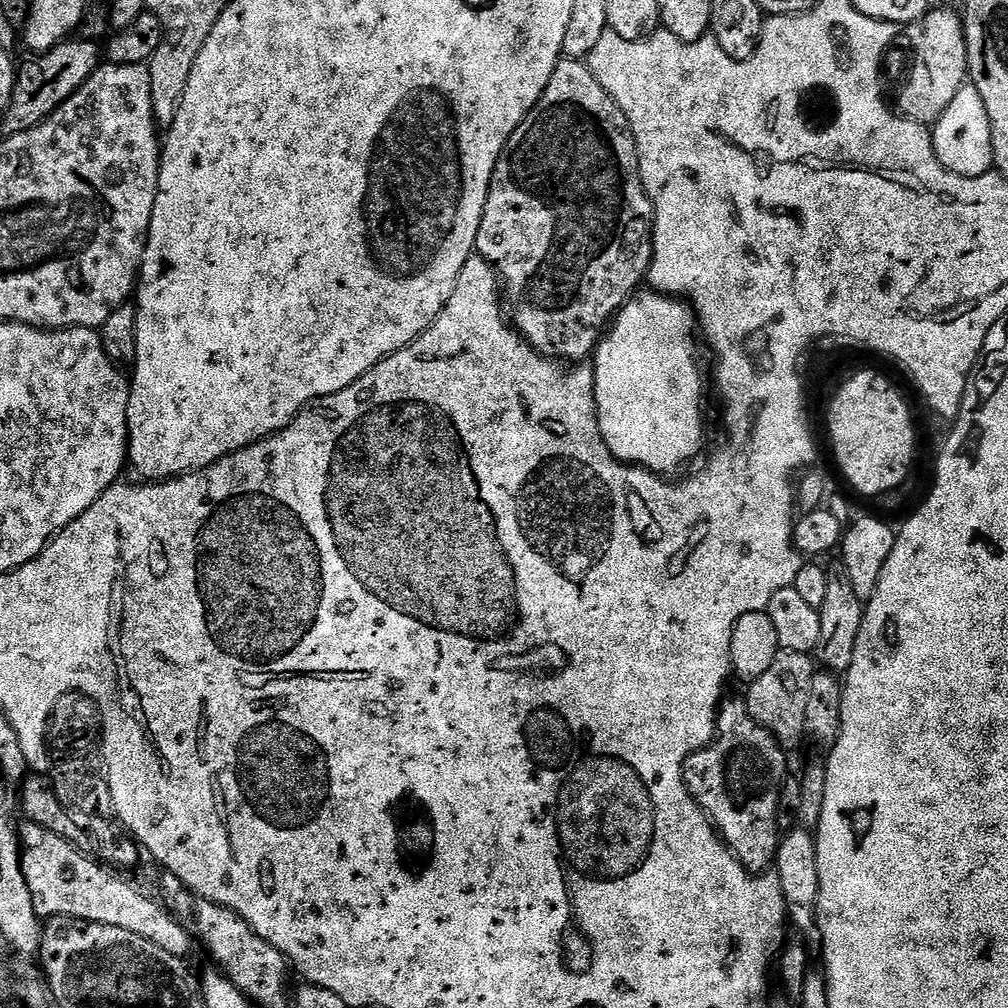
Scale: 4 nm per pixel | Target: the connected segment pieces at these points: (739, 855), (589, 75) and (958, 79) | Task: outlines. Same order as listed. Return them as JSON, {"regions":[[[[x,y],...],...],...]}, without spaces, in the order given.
{"regions":[[[[725,699],[720,705],[716,717],[716,735],[711,744],[698,750],[684,764],[684,784],[688,793],[696,799],[701,810],[712,821],[719,837],[728,845],[728,848],[737,860],[743,864],[750,874],[759,874],[769,871],[776,859],[776,851],[780,845],[781,831],[776,827],[780,813],[780,792],[784,789],[785,780],[789,779],[788,772],[789,753],[750,714],[747,703],[743,699]]],[[[560,59],[554,66],[554,74],[550,74],[550,82],[546,82],[546,90],[542,98],[528,111],[524,121],[514,130],[514,134],[510,134],[504,153],[498,158],[488,187],[488,197],[482,214],[482,222],[478,226],[475,247],[478,255],[495,268],[497,277],[502,281],[502,296],[506,301],[507,311],[528,345],[541,356],[547,356],[557,362],[587,361],[584,359],[587,356],[589,359],[595,353],[596,345],[600,343],[610,321],[645,283],[648,267],[652,265],[653,227],[652,200],[648,197],[648,191],[645,190],[642,182],[636,139],[626,114],[622,114],[618,102],[614,102],[614,98],[606,94],[602,82],[594,78],[594,74],[589,70],[585,61]]],[[[936,8],[924,13],[911,25],[912,69],[900,92],[899,115],[925,126],[935,125],[946,106],[954,102],[954,94],[965,87],[968,75],[968,47],[964,37],[964,22],[959,11]]]]}

